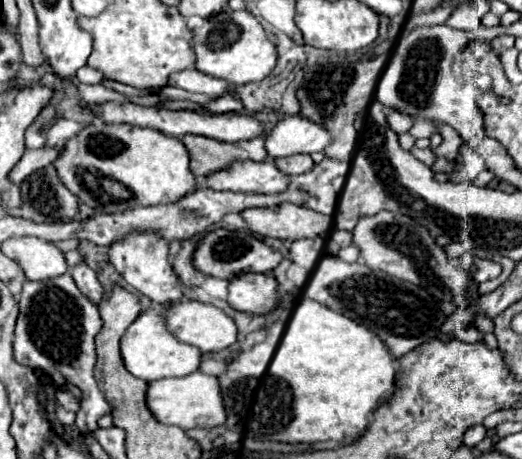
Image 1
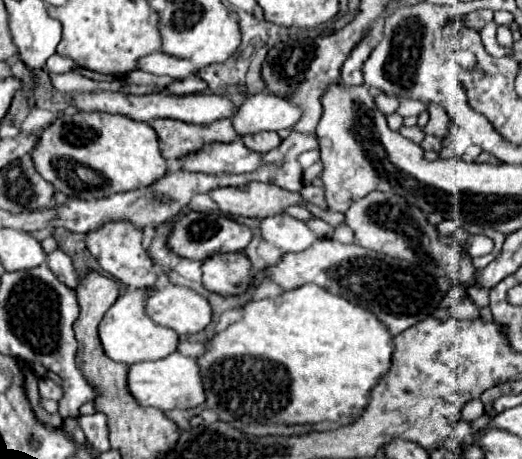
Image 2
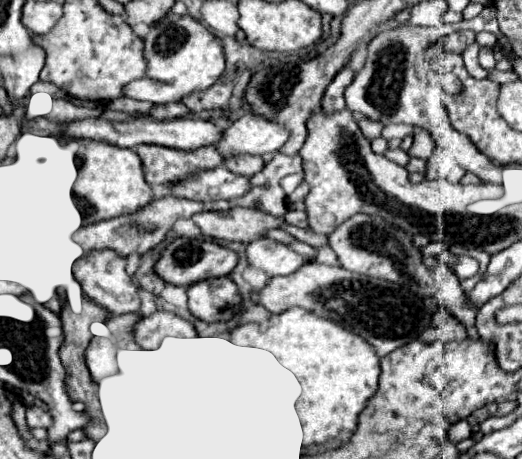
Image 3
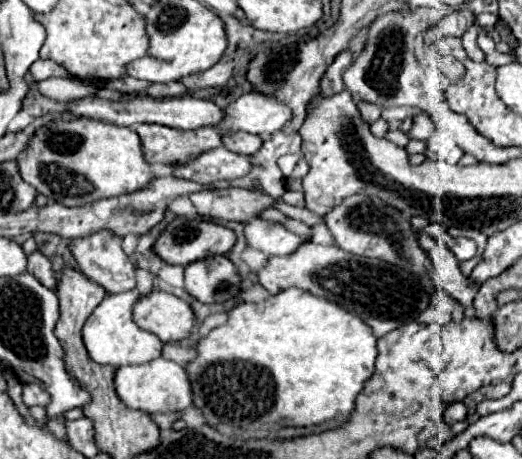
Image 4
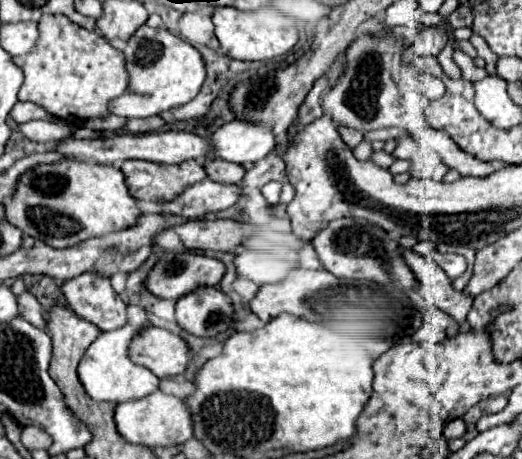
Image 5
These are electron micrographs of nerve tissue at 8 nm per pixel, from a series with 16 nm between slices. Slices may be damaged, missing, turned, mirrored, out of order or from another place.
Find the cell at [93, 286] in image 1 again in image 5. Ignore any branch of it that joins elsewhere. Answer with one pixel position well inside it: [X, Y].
[29, 307]

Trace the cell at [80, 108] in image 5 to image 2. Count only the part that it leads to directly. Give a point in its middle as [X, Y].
[106, 28]

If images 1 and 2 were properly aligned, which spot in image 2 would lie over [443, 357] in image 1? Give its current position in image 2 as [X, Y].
[439, 334]

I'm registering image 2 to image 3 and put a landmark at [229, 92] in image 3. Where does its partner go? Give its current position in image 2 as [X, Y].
[245, 68]

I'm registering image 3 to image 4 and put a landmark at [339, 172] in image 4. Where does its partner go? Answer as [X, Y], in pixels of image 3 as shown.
[340, 191]

